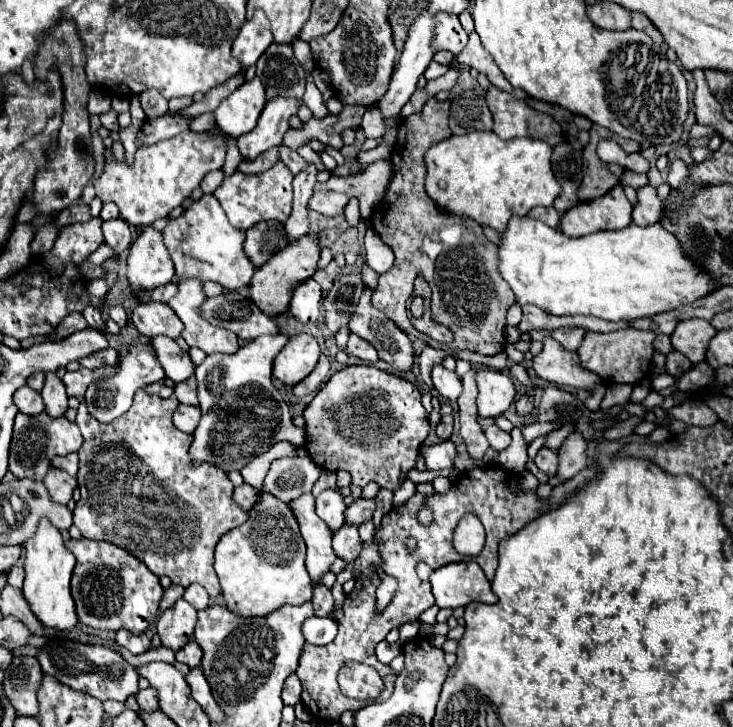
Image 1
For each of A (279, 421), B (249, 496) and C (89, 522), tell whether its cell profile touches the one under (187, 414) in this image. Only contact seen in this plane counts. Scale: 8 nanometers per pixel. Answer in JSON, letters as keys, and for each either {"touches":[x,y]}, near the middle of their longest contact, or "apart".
{"A":{"touches":[199,419]},"B":"apart","C":{"touches":[175,425]}}

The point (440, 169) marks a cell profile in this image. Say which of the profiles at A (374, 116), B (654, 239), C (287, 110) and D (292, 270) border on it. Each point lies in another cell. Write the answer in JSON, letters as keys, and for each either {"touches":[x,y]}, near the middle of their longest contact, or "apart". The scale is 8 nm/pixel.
{"A":"apart","B":{"touches":[509,221]},"C":"apart","D":"apart"}

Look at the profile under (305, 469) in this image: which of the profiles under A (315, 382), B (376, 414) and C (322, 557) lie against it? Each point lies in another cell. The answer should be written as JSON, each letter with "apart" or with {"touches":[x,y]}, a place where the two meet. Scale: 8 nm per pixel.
{"A":"apart","B":{"touches":[314,461]},"C":{"touches":[300,496]}}

